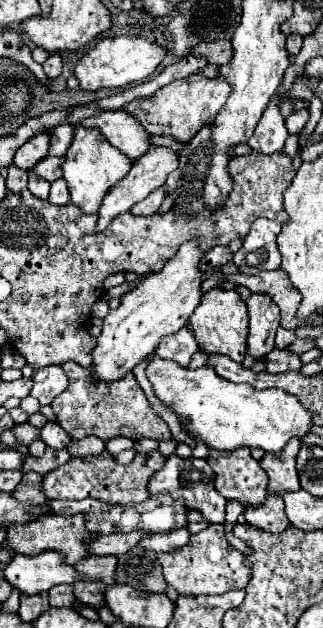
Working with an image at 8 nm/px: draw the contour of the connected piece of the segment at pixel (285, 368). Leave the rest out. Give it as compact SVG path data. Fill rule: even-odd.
M275 348L273 352L269 352L265 366L267 366L269 374L281 374L281 372L289 372L289 370L299 370L301 358L291 350L277 350Z

